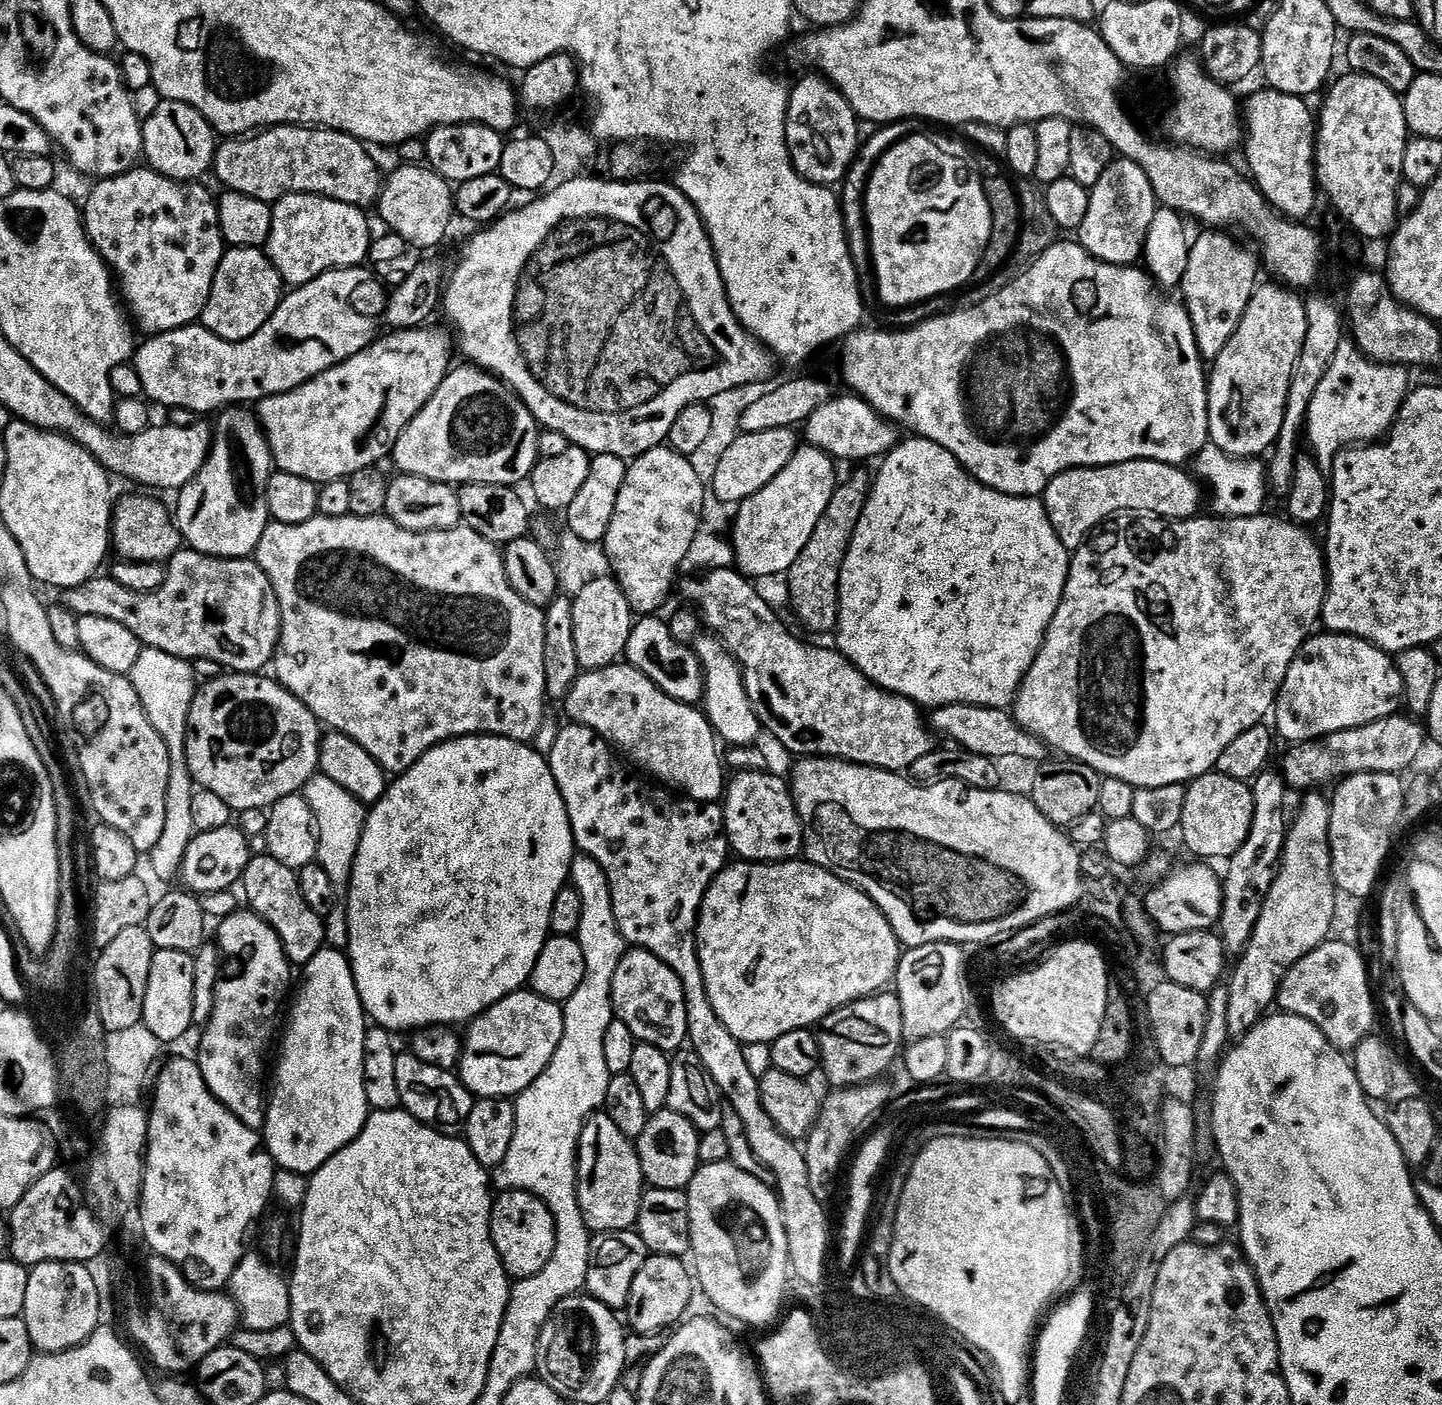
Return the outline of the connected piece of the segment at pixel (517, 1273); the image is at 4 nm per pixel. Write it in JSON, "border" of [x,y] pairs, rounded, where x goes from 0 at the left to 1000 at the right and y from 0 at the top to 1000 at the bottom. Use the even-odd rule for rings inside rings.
{"border":[[[350,847],[343,852],[341,858],[341,883],[344,888],[347,898],[350,899],[350,904],[355,910],[370,908],[379,901],[379,898],[383,895],[383,890],[386,886],[386,870],[381,864],[381,861],[372,851],[360,847]]]}

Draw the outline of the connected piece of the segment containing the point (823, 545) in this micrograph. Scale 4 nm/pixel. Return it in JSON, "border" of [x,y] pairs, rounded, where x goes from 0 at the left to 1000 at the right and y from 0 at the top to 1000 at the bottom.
{"border":[[[594,336],[588,342],[580,344],[577,353],[574,355],[571,365],[567,369],[562,386],[553,394],[551,403],[545,408],[546,424],[549,426],[549,436],[563,450],[578,449],[581,441],[581,416],[583,415],[583,401],[591,384],[596,362],[602,355],[603,339]]]}

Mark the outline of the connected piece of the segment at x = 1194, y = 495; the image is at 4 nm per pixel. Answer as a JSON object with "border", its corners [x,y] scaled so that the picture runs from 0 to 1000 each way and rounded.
{"border":[[[782,327],[777,330],[768,330],[766,333],[742,333],[730,339],[724,345],[724,363],[734,383],[739,389],[748,388],[751,385],[749,384],[759,373],[764,372],[773,364],[791,364],[788,366],[822,370],[833,364],[834,347],[821,335],[820,332],[807,330],[802,327]]]}

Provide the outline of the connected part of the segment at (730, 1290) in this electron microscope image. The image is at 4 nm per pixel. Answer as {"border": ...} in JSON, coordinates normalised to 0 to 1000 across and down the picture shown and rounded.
{"border":[[[507,827],[490,828],[483,831],[480,841],[476,846],[477,852],[477,884],[479,899],[484,917],[499,934],[522,942],[527,945],[529,942],[539,942],[541,927],[544,925],[544,916],[548,911],[546,899],[546,882],[544,875],[544,868],[541,863],[541,855],[536,846],[531,841],[512,833]]]}

